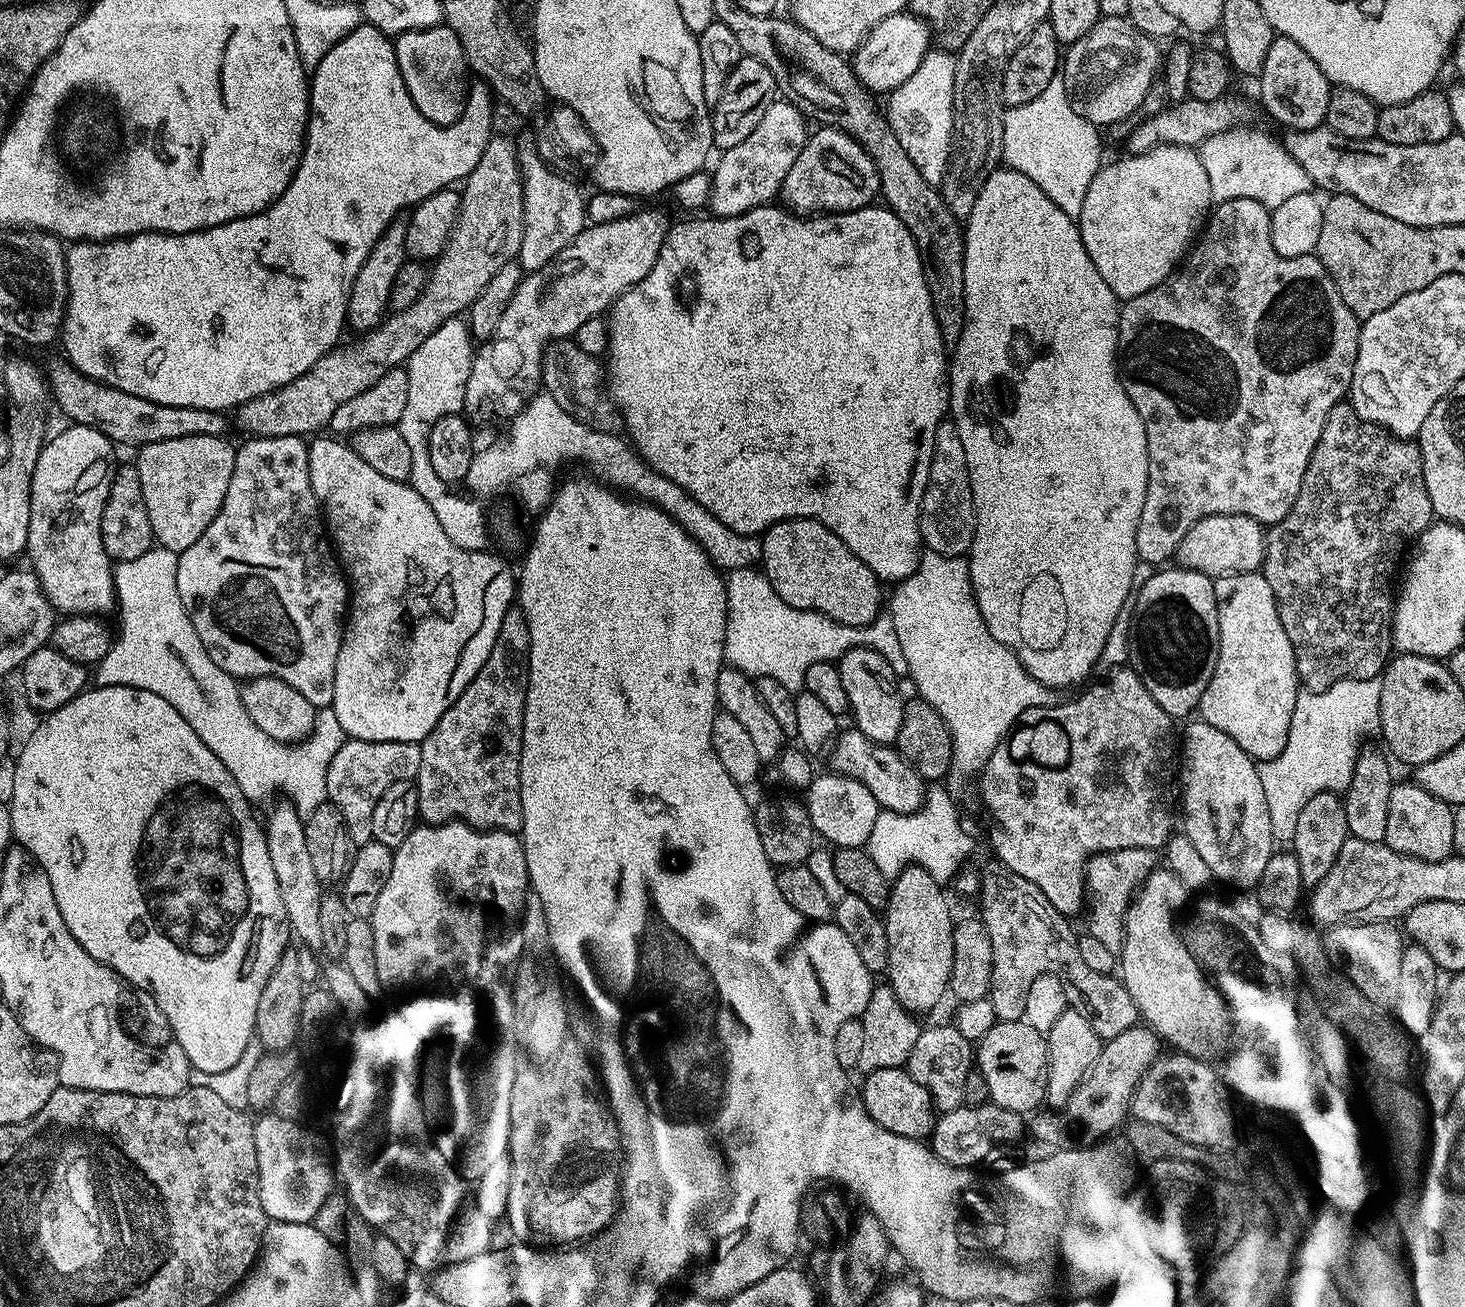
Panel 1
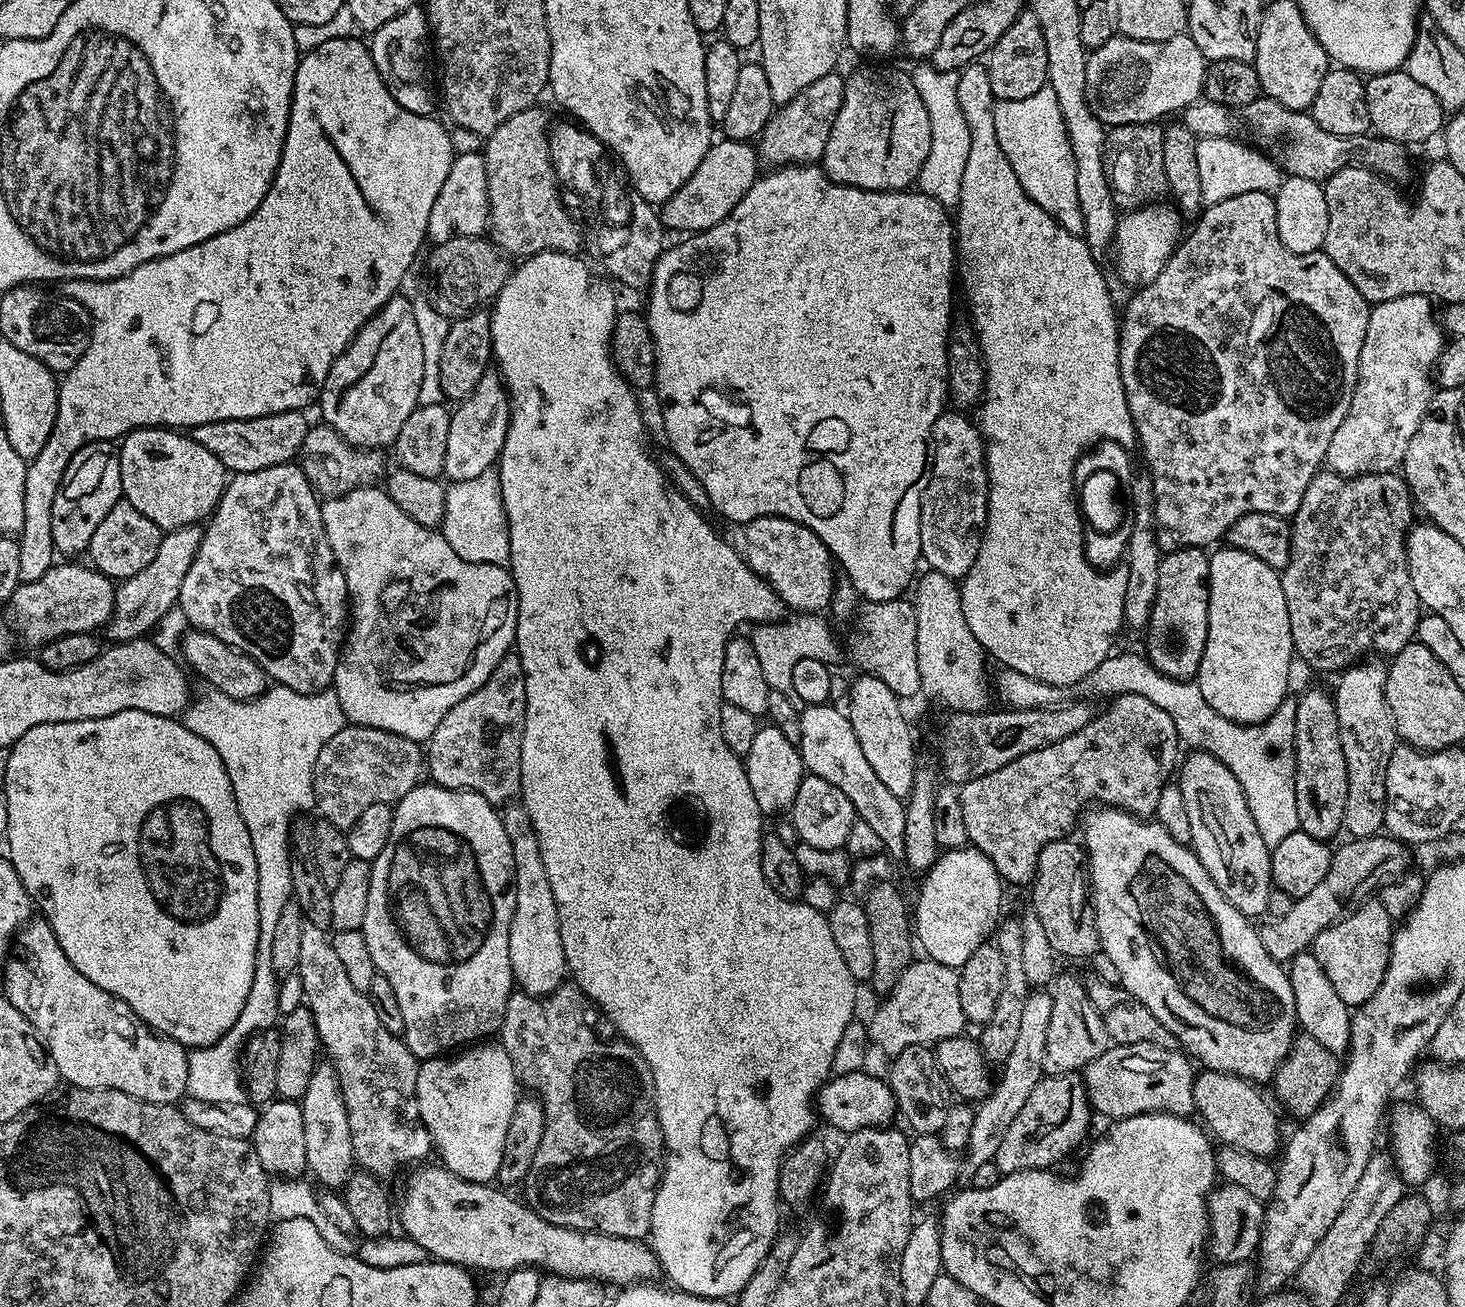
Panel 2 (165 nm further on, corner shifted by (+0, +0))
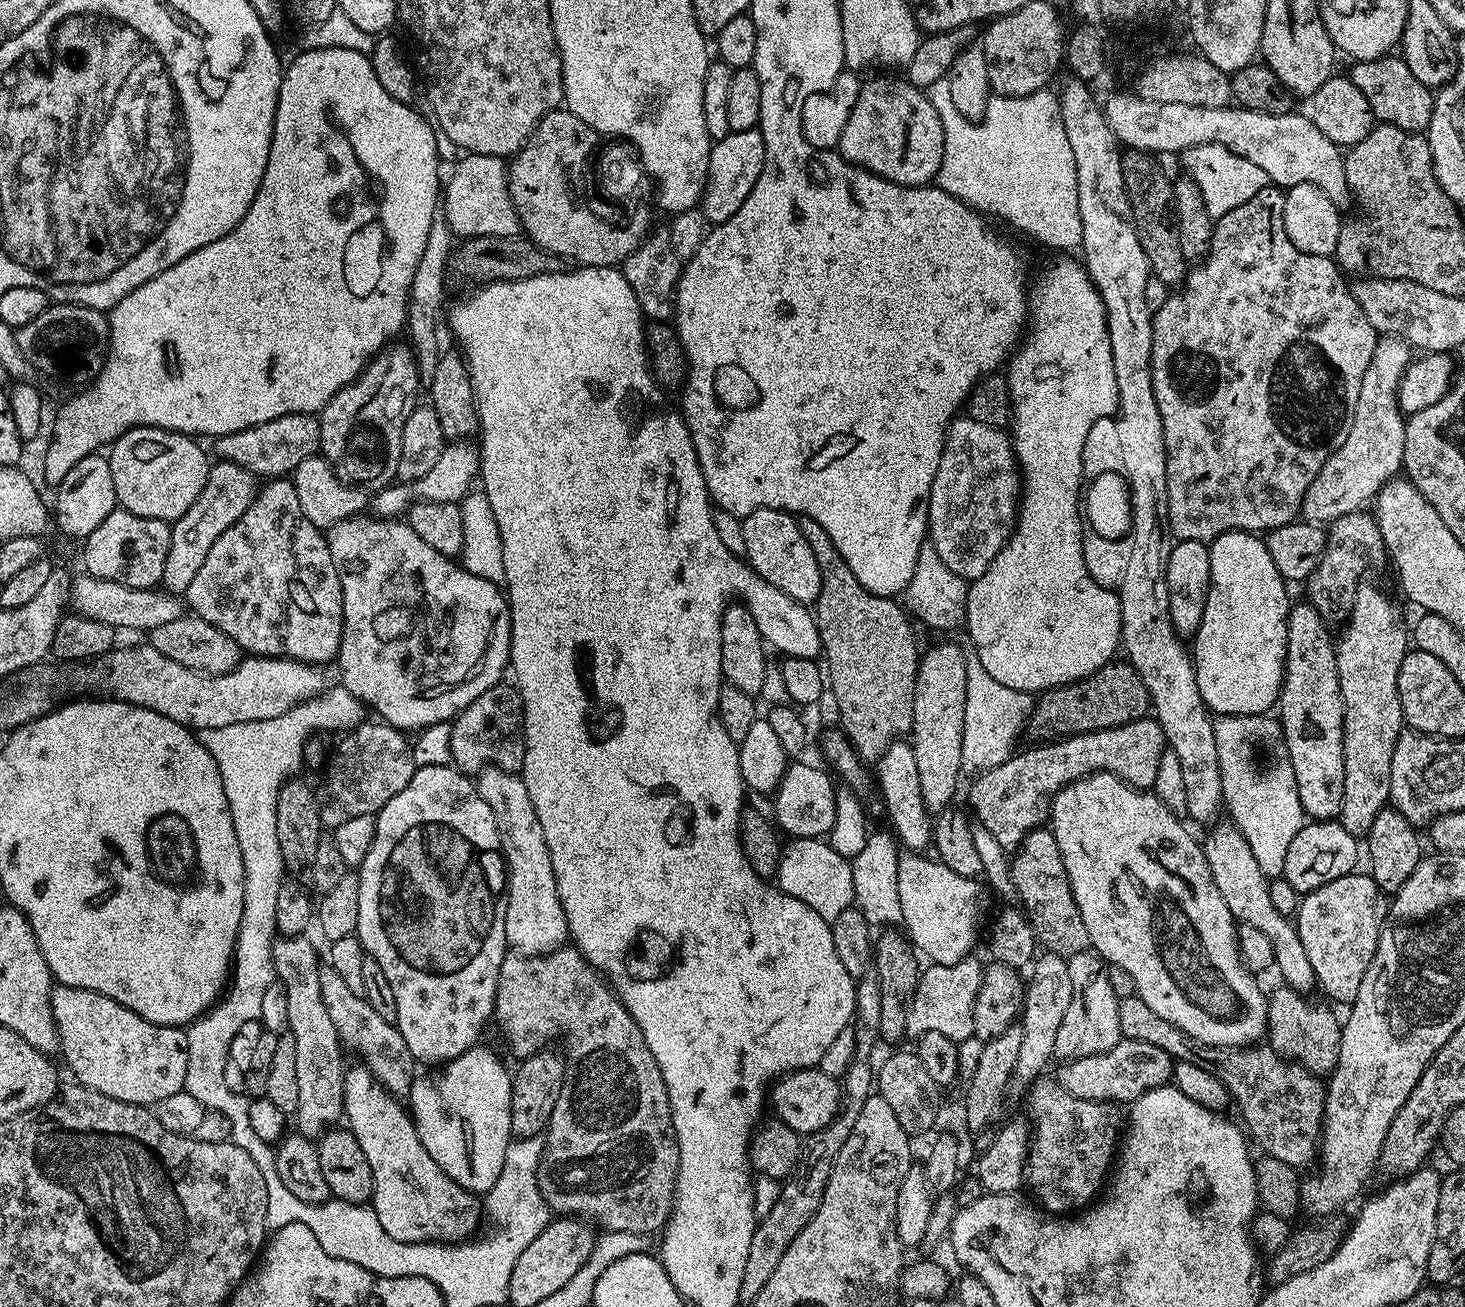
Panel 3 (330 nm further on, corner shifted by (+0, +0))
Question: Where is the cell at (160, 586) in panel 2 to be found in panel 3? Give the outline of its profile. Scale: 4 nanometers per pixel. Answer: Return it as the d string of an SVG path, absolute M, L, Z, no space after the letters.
M229 460L213 463L208 470L206 486L202 494L172 525L172 541L170 554L166 554L166 570L162 581L163 587L177 594L187 593L190 582L198 575L202 562L206 562L206 554L210 554L210 546L250 510L258 491L258 478L250 470L238 466Z

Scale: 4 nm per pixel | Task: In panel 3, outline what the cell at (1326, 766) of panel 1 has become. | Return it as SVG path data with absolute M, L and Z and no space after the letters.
M1271 715L1263 716L1216 716L1213 719L1214 742L1218 746L1218 766L1222 774L1222 804L1232 815L1231 823L1236 827L1250 846L1250 854L1254 854L1254 862L1262 866L1262 874L1276 878L1284 871L1286 850L1290 842L1294 842L1294 834L1302 830L1306 823L1302 798L1298 798L1298 786L1294 778L1294 766L1287 755L1276 756L1261 772L1256 772L1256 764L1252 761L1252 740L1261 740L1266 747L1272 748L1281 739L1280 725Z

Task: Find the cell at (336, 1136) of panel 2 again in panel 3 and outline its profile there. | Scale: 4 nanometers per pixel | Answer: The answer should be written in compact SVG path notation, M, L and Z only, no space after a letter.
M281 935L272 941L272 957L276 978L285 988L288 1025L287 1031L294 1034L294 1051L298 1069L298 1106L294 1113L295 1131L309 1138L321 1135L336 1119L344 1116L344 1074L346 1063L340 1053L342 1041L330 1022L330 1010L322 998L320 969L322 960L316 957L316 948L307 935Z

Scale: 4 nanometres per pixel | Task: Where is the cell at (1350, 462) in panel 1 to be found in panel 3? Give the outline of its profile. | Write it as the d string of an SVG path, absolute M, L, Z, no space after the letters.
M1351 512L1327 525L1328 545L1324 556L1306 581L1307 599L1326 622L1347 621L1356 601L1356 591L1362 583L1363 576L1360 575L1371 566L1372 560L1385 555L1384 539L1380 529L1376 527L1375 519L1371 515L1364 515L1360 512Z

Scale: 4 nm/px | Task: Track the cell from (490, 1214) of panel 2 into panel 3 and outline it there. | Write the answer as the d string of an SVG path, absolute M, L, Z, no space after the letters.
M349 1067L344 1074L344 1116L348 1131L358 1138L358 1146L370 1162L374 1174L370 1207L378 1214L382 1230L407 1244L467 1241L480 1220L479 1210L472 1208L473 1193L465 1192L426 1154L409 1109L368 1067L359 1067Z

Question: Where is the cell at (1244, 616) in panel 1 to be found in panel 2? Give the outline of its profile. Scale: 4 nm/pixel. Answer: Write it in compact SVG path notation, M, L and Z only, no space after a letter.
M1217 547L1208 561L1208 641L1198 683L1202 698L1222 718L1255 726L1271 718L1289 695L1288 671L1294 661L1290 610L1286 610L1277 569L1266 566L1254 554L1223 547Z

